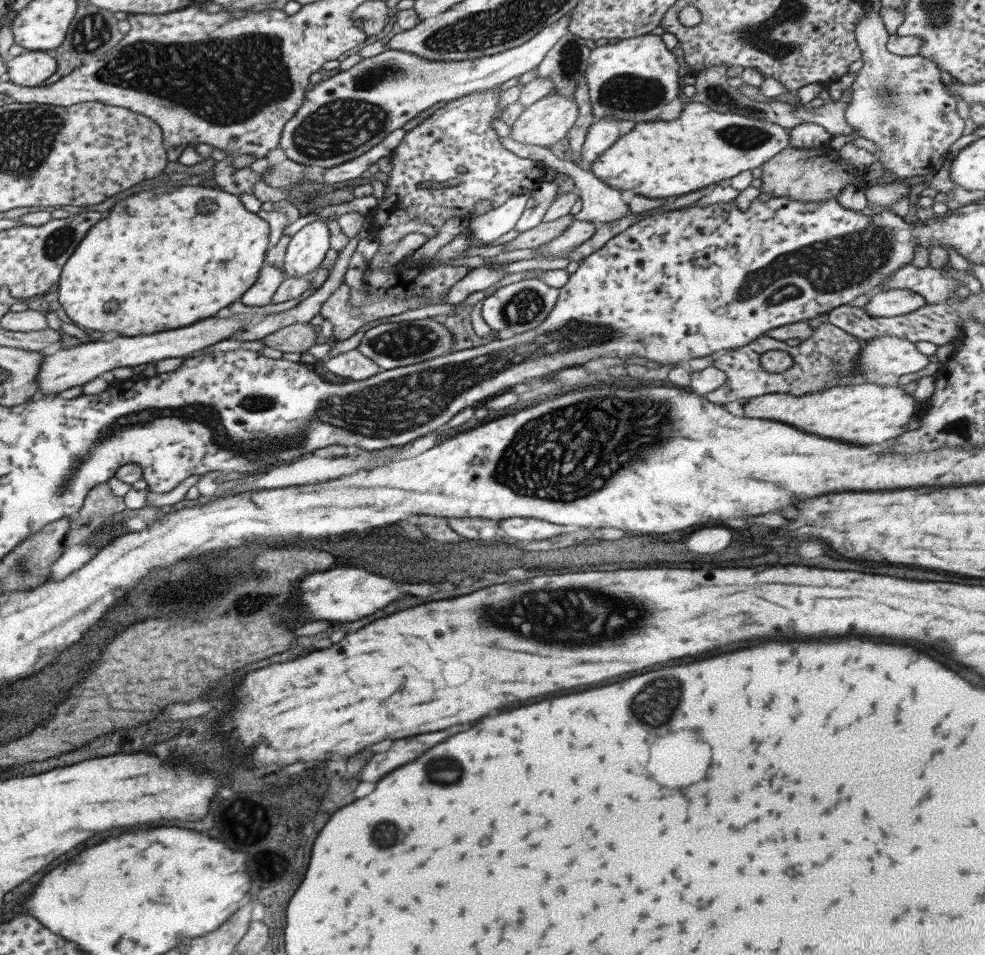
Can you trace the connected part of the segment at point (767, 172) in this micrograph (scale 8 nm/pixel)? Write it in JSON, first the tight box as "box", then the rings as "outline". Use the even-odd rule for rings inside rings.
{"box":[760,144,865,202],"outline":[[[823,144],[817,148],[793,148],[791,146],[780,150],[775,156],[766,160],[762,165],[760,192],[767,192],[772,197],[784,196],[791,200],[803,202],[819,202],[820,200],[833,200],[847,186],[853,184],[858,190],[865,189],[862,178],[865,170],[859,170],[856,166],[848,163],[836,152]]]}

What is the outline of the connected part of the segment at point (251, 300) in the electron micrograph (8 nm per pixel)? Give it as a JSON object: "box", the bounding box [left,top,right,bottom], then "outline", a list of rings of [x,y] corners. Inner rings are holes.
{"box":[239,265,284,307],"outline":[[[263,265],[253,283],[239,298],[242,305],[261,307],[269,305],[271,296],[284,278],[283,272],[272,265]]]}

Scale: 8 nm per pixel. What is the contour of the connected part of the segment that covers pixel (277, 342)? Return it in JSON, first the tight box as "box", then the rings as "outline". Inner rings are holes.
{"box":[259,323,321,352],"outline":[[[295,323],[285,326],[275,333],[259,338],[264,346],[283,352],[303,352],[314,344],[315,336],[321,338],[318,328],[309,327],[307,323]]]}

